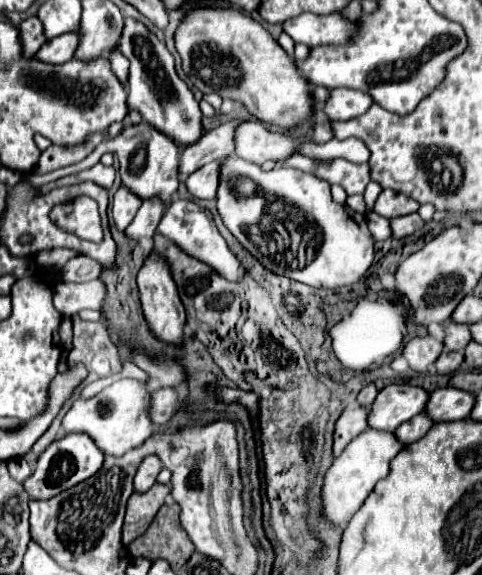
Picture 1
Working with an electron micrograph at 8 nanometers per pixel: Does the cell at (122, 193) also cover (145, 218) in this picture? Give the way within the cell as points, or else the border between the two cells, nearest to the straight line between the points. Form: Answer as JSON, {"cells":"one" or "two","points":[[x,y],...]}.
{"cells":"two","points":[[125,231],[126,227],[128,227],[128,225],[130,225],[130,223],[134,220],[135,214],[141,207],[143,200]]}

